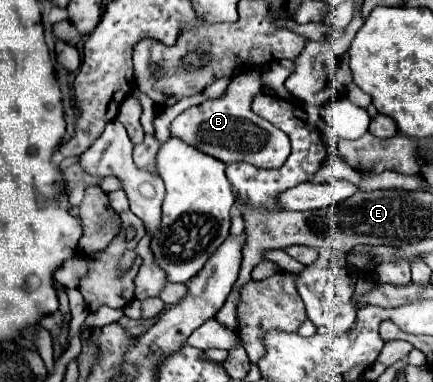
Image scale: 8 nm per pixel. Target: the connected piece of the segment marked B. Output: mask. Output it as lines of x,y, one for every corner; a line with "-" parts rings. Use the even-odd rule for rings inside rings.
251,70
245,74
239,74
231,90
225,98
217,100
207,100
199,106
193,106
179,114
171,122
171,138
179,138
193,148
201,150
203,154
209,154
225,164
231,162
249,162
259,168
279,168
289,156
289,138
269,124
267,120
259,118
257,114
251,112
251,100
259,92
261,82
259,82
259,72

